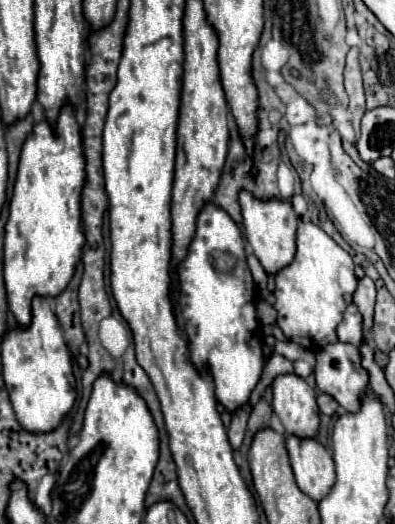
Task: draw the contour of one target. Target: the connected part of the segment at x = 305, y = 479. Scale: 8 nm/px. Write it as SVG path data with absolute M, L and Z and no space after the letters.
M287 437L287 451L299 489L313 501L321 501L335 485L335 465L331 453L317 439Z

